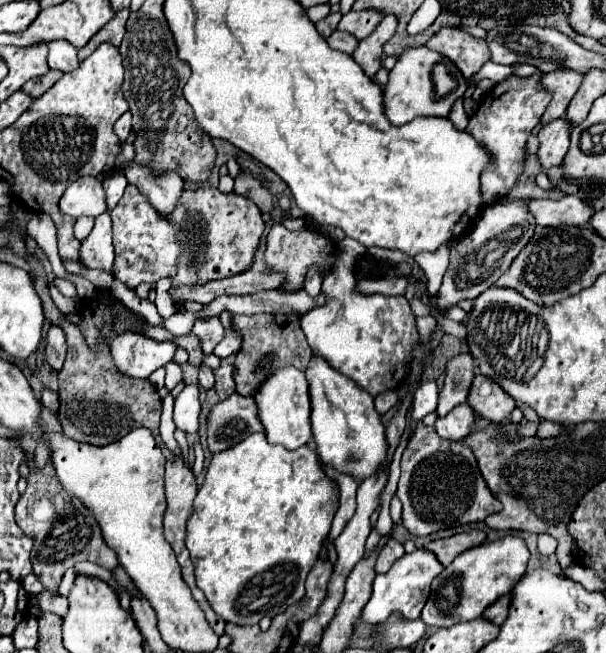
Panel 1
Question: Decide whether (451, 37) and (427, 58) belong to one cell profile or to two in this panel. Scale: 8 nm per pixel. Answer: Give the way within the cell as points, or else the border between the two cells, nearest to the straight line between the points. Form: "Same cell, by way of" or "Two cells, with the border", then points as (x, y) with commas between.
Two cells, with the border (426, 46), (446, 56), (453, 62), (461, 71), (466, 81)

